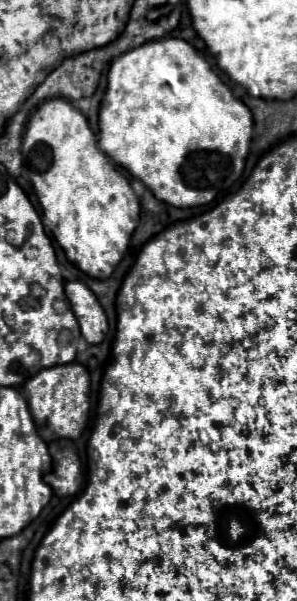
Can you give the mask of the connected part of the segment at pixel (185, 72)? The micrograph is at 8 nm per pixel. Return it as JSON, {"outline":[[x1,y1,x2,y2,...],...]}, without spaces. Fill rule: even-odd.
{"outline":[[160,38,118,56,108,72,108,88,98,110,100,148,115,164,142,180,150,192,175,208,208,206,240,178,253,132,252,112,236,100,206,58,186,40]]}

